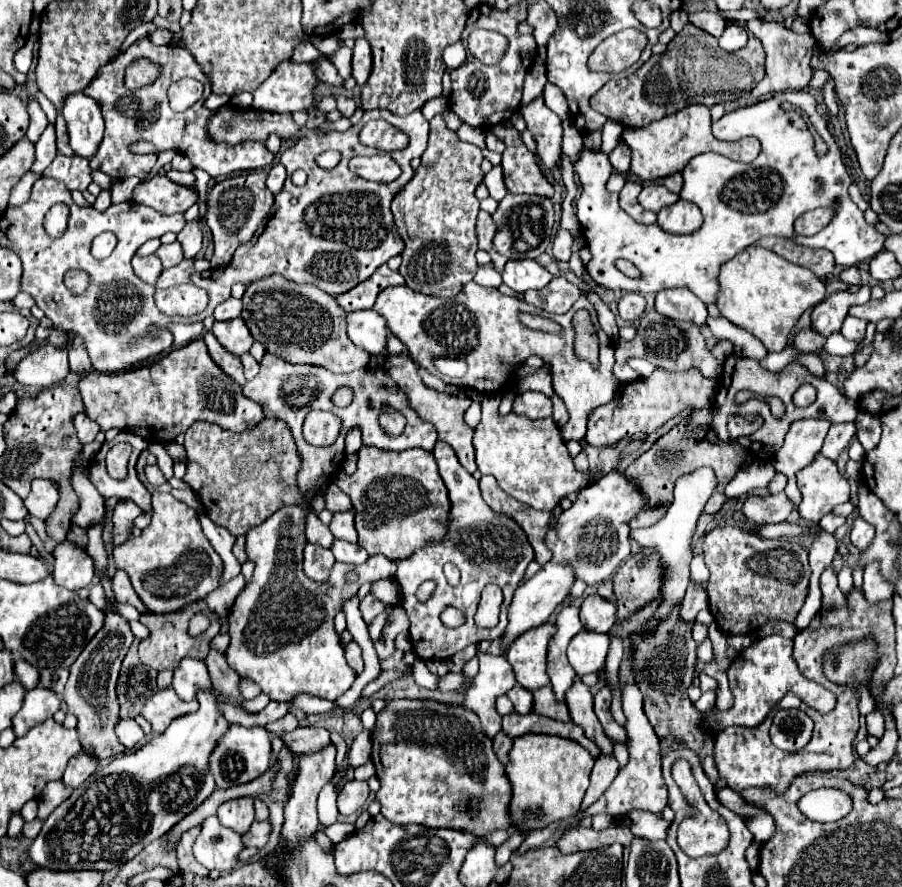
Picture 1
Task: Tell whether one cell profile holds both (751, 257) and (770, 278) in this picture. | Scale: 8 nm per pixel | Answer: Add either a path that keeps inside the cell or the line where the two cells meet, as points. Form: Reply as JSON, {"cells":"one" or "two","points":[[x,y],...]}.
{"cells":"one","points":[[758,269]]}

